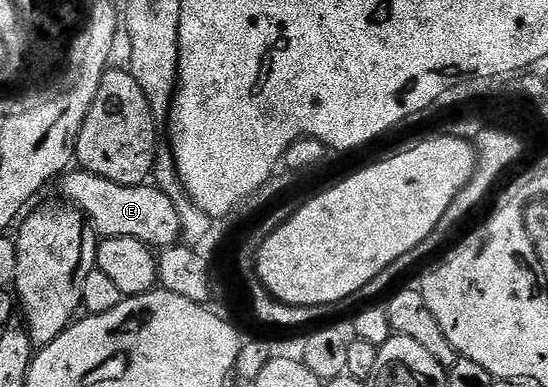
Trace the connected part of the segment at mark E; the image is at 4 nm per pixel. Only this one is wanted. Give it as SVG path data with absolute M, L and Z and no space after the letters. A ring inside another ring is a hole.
M82 169L64 174L62 198L75 204L100 236L133 237L152 249L174 247L180 242L183 226L174 201L155 185L126 187Z

